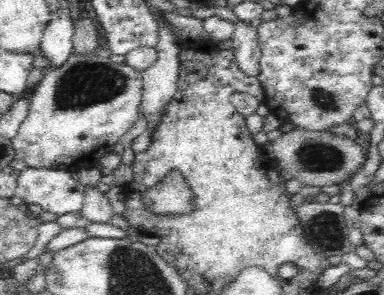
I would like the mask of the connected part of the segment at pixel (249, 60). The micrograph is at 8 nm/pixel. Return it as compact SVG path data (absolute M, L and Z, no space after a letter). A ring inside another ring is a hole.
M238 18L234 23L232 35L233 50L236 62L240 68L250 76L256 77L258 71L258 56L260 56L260 46L258 39L258 27L254 27L250 22Z

